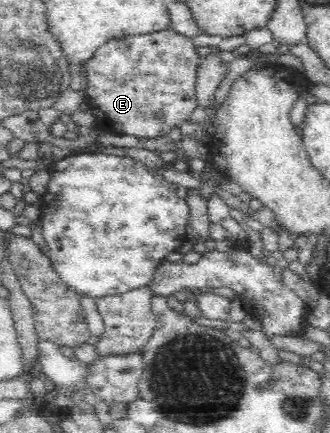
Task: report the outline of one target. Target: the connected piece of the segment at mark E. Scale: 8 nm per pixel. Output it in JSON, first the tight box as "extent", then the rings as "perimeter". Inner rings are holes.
{"extent":[84,28,202,138],"perimeter":[[[168,28],[160,32],[128,36],[110,40],[102,44],[92,60],[84,64],[88,86],[85,102],[90,108],[91,117],[96,120],[101,130],[111,130],[140,138],[158,138],[166,135],[172,128],[179,127],[188,120],[197,105],[195,84],[202,57],[196,52],[192,39]]]}

